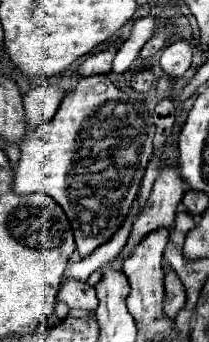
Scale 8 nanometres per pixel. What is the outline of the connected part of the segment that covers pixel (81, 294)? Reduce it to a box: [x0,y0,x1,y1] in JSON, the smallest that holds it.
[59,278,99,310]

